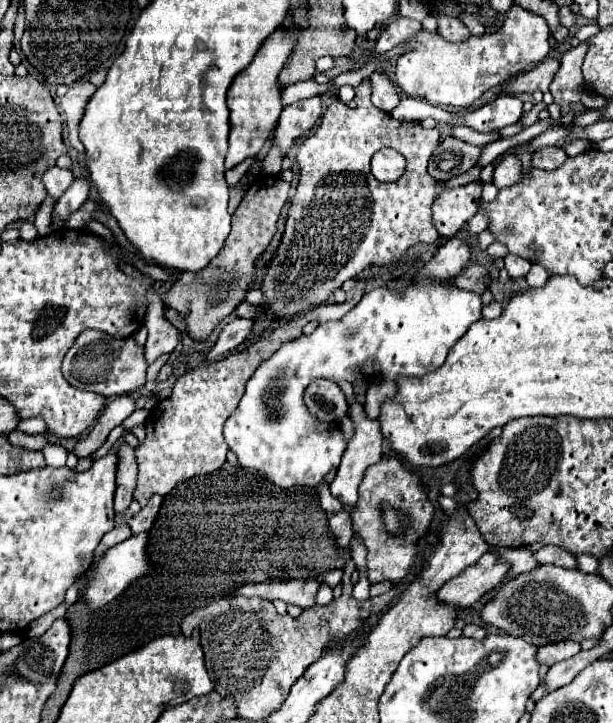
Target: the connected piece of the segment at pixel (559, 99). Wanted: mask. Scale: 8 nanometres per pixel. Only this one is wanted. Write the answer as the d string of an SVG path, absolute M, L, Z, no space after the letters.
M580 43L578 47L572 47L564 53L562 65L550 85L550 93L554 95L554 101L560 105L560 109L574 109L576 113L586 111L580 103L580 95L584 91L582 87L582 59L586 53L586 45Z

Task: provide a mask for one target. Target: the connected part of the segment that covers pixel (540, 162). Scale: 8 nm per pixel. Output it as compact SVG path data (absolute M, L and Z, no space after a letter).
M546 145L532 155L532 167L552 171L552 169L558 169L558 165L562 165L564 159L566 159L566 153L562 149L558 149L556 145Z

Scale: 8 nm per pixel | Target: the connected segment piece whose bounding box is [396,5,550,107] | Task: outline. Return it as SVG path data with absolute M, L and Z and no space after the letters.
M512 5L506 11L504 21L496 31L470 35L460 43L450 43L436 31L420 29L404 43L406 51L396 63L396 83L406 95L426 99L438 107L470 107L490 87L540 63L550 51L548 39L550 31L546 19L520 5Z

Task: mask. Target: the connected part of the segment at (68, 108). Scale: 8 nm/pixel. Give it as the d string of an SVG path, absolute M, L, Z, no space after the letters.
M84 81L84 83L76 83L68 89L68 93L64 97L60 97L60 105L64 109L64 115L66 115L66 129L68 129L68 141L70 141L70 147L74 147L78 153L84 151L84 145L80 143L78 139L78 123L82 119L82 113L84 113L84 107L86 107L86 101L94 95L96 87L90 83L90 81Z

